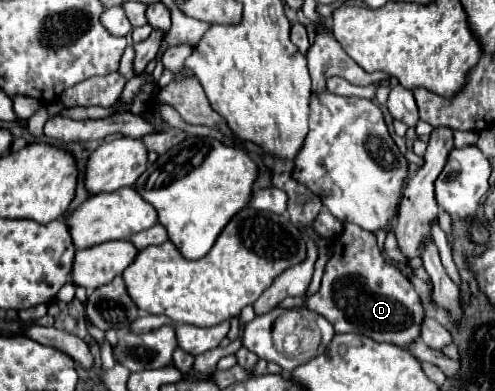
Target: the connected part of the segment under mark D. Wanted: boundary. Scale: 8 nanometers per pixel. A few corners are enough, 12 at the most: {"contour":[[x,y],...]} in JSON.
{"contour":[[344,223],[308,309],[336,333],[410,345],[424,307]]}

